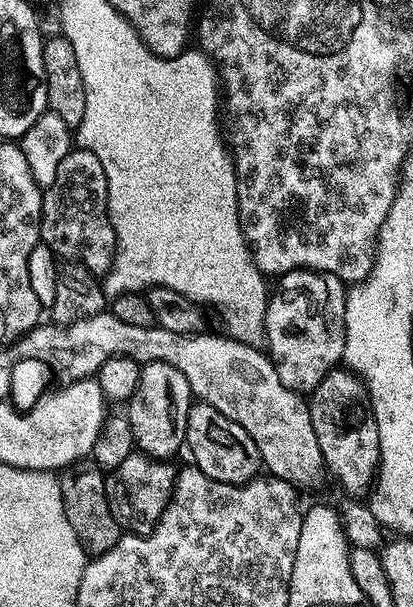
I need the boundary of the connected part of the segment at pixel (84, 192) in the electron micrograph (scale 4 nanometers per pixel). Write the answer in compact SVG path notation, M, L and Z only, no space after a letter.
M71 148L56 170L56 179L42 195L41 244L47 245L63 262L75 261L94 279L105 278L114 265L116 242L108 216L108 191L100 159L87 149Z

